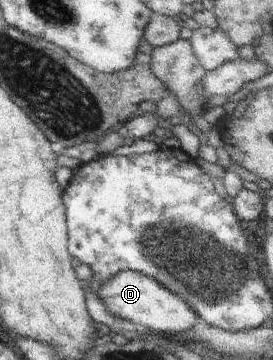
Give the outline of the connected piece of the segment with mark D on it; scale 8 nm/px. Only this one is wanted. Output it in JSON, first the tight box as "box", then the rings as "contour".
{"box":[98,270,200,336],"contour":[[[135,270],[118,273],[98,292],[99,298],[114,315],[144,326],[154,336],[178,336],[190,330],[200,320],[184,298],[162,286],[156,279]]]}

